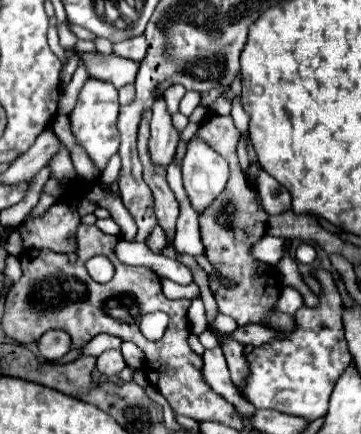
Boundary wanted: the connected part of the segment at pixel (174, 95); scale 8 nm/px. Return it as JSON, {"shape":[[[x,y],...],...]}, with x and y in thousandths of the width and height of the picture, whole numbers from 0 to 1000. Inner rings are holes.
{"shape":[[[476,196],[460,205],[454,214],[454,233],[460,233],[460,247],[465,247],[465,260],[482,265],[493,256],[493,242],[499,242],[499,228],[510,224],[515,205],[504,196]]]}

